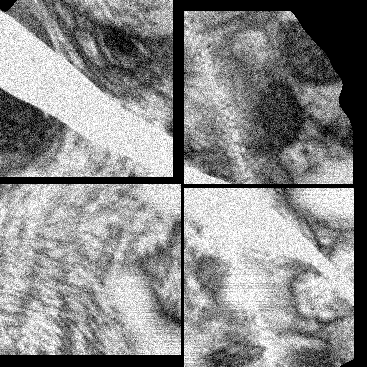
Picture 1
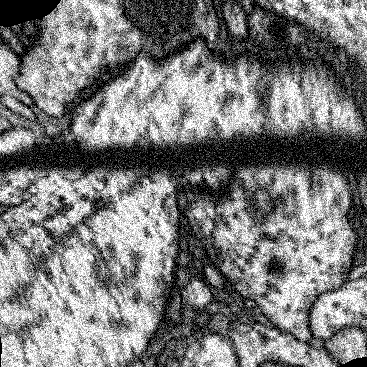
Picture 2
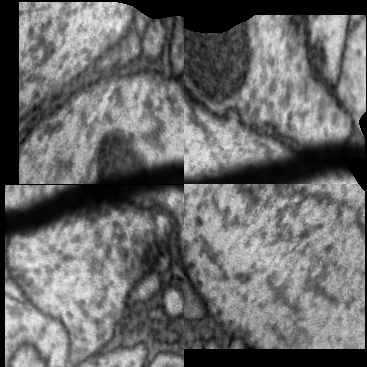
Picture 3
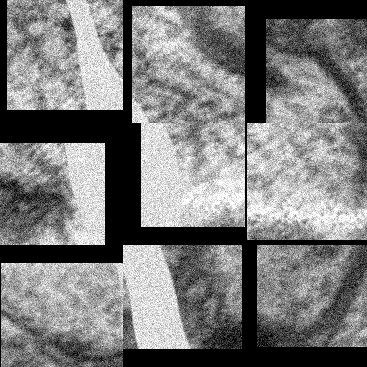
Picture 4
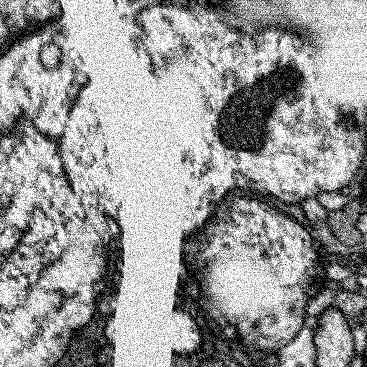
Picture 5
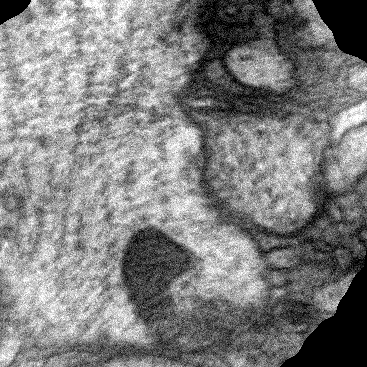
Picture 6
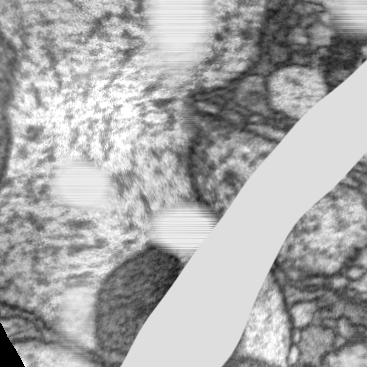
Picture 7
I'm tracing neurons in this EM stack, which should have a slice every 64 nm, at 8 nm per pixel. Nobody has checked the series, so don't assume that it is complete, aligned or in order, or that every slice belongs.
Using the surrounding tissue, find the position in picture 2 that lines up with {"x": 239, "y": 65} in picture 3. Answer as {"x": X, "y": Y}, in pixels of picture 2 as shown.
{"x": 131, "y": 0}

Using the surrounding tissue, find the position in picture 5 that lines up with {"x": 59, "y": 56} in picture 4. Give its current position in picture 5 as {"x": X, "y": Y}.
{"x": 15, "y": 286}

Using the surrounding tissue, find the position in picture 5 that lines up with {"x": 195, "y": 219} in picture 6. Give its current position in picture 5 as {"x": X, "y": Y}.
{"x": 239, "y": 175}

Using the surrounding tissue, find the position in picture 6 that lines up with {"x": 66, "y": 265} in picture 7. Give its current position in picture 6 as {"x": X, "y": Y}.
{"x": 86, "y": 290}

